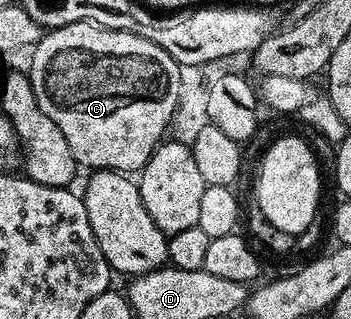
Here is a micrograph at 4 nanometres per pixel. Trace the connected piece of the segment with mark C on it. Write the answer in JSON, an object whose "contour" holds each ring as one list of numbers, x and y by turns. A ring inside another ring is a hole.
{"contour":[[74,23,73,25,65,25,64,27,52,27,40,37,38,45,30,48,29,56,30,55,31,68,29,68,29,74,31,77,31,88,37,97,37,105,41,105,41,109,45,109,46,115,53,120,53,125,57,125,57,129,61,129,61,134,64,135,65,141,69,141,69,149,73,149,73,157,75,158,76,164,78,164,80,168,87,167,86,169,98,169,100,171,121,171,124,173,138,173,142,171,144,165,149,161,151,154,155,152,155,148,158,147,160,143,164,142,165,135,163,135,163,133,166,131,167,126,170,125,171,118,175,115,175,110,179,107,179,94,183,91,184,75,179,62,169,53,165,53,165,49,153,45,153,41,145,41,145,37,137,37,133,33,125,33,124,31,118,31,117,29,105,29,104,27,98,27,95,23]]}

